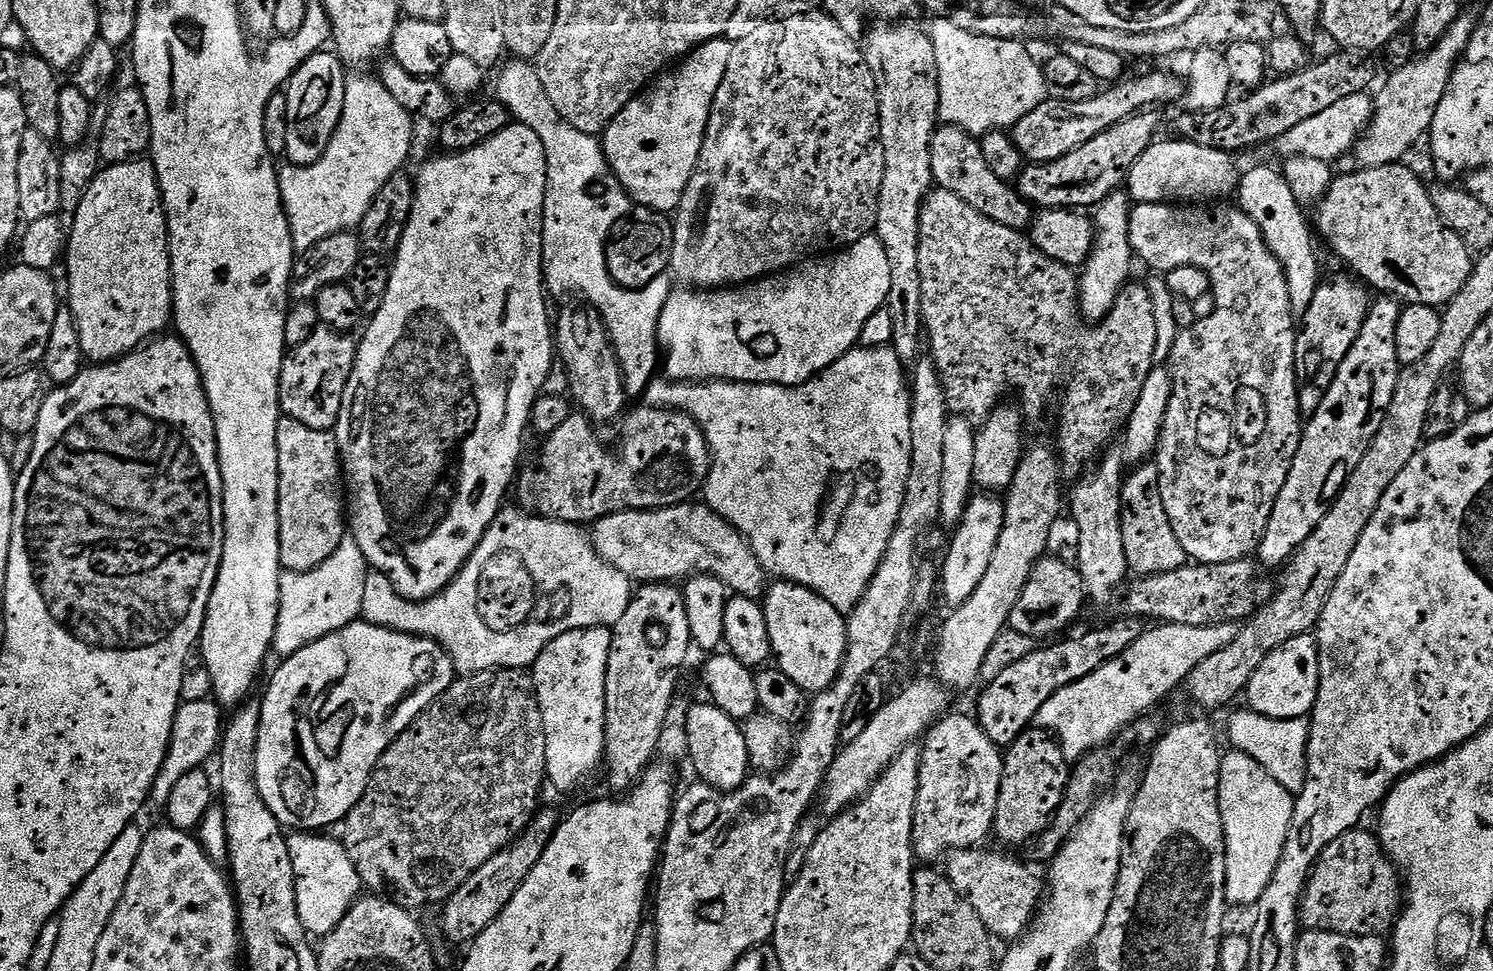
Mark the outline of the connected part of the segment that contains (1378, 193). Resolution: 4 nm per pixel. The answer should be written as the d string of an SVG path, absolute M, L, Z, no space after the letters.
M1397 162L1387 164L1386 166L1378 166L1377 168L1360 168L1352 172L1349 176L1337 175L1333 179L1332 185L1328 187L1328 193L1319 201L1320 204L1320 232L1328 239L1333 250L1357 272L1359 279L1365 285L1374 287L1380 291L1380 294L1387 294L1389 297L1395 298L1405 305L1424 304L1427 307L1436 308L1437 306L1447 306L1457 294L1466 286L1466 282L1472 276L1474 267L1474 252L1469 248L1468 244L1456 233L1452 228L1447 227L1439 211L1435 208L1432 201L1432 194L1429 185L1424 185L1410 169L1407 163Z

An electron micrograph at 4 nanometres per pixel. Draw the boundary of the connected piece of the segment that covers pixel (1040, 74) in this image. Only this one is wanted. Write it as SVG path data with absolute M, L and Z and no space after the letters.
M939 18L932 20L927 29L937 55L938 82L940 83L940 115L945 125L952 125L977 138L984 138L987 132L999 128L1011 129L1020 119L1026 118L1039 104L1049 99L1048 87L1044 81L1044 69L1027 52L1021 41L1004 41L1002 38L980 37L962 30L954 23Z

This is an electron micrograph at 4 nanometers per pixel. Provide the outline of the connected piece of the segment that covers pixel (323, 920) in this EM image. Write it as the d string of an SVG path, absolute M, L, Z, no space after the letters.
M292 834L288 836L290 862L294 862L294 882L296 883L296 901L298 902L298 918L302 922L305 932L313 937L329 936L334 929L346 918L348 912L353 911L356 895L362 892L360 875L350 862L348 851L344 849L339 839L331 840L328 834Z

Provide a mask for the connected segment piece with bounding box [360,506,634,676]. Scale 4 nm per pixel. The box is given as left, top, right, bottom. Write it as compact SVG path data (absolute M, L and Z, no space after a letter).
M505 506L500 509L500 513L494 518L494 522L486 530L482 542L474 550L471 558L464 563L464 569L455 576L442 592L437 596L432 596L429 600L407 600L406 597L400 596L394 590L394 586L386 578L386 574L372 570L369 571L366 578L366 587L362 589L362 610L360 611L360 620L367 624L373 624L379 628L389 628L402 634L411 636L424 636L427 640L432 640L435 644L440 644L448 652L452 665L456 668L460 676L473 676L475 672L492 672L495 668L518 668L521 670L531 669L536 663L538 654L554 642L562 634L578 630L579 628L612 628L622 614L626 614L626 606L630 606L634 595L634 584L629 576L622 570L607 564L599 553L596 552L596 546L591 535L588 536L583 527L578 524L567 524L561 520L547 520L545 516L529 514L519 507L511 508Z

